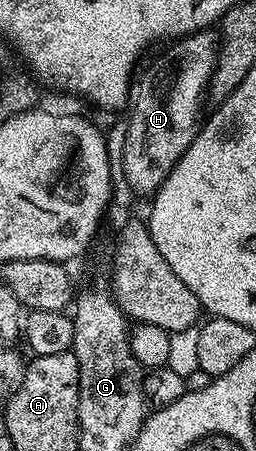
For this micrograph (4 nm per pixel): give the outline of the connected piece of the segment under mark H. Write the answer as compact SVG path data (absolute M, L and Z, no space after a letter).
M213 29L198 30L194 34L177 39L174 46L167 52L166 58L158 58L136 82L136 93L129 107L130 118L125 119L126 135L124 136L124 152L122 153L122 167L128 184L133 188L135 195L153 196L168 180L172 168L188 152L192 140L200 129L202 114L202 94L209 91L210 80L214 77L214 68L218 65L218 51L220 46L219 35L214 35Z

